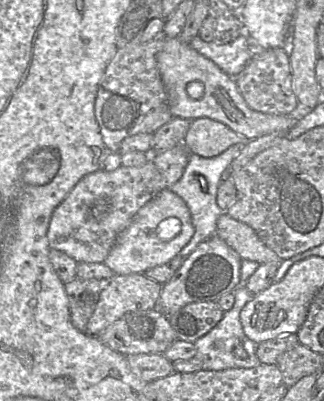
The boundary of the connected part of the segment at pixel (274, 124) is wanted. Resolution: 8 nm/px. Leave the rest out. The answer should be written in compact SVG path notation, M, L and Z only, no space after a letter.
M164 37L163 47L157 55L157 66L173 117L190 121L207 117L227 125L248 140L271 133L286 133L296 125L300 117L299 113L276 115L251 109L241 95L233 77L189 44L183 43L178 37Z

